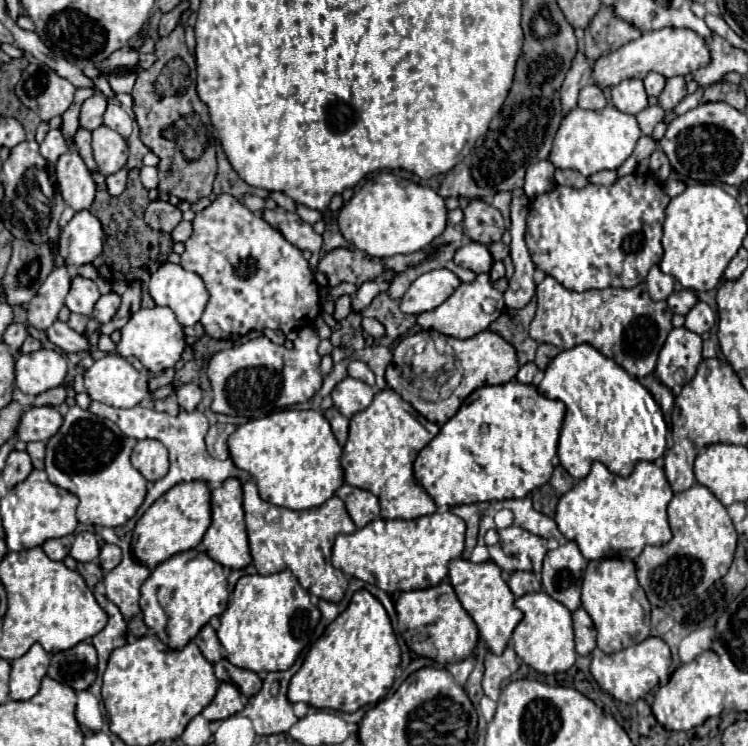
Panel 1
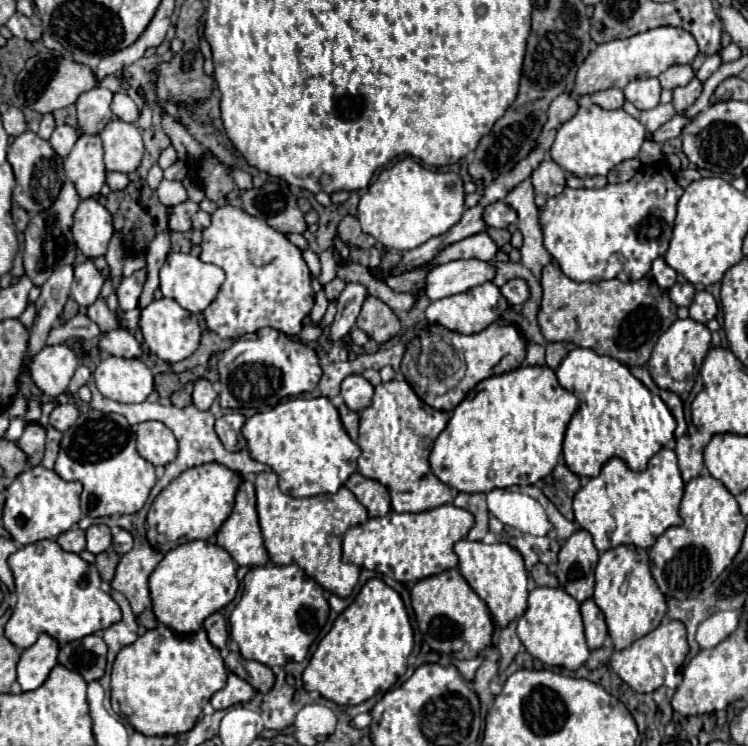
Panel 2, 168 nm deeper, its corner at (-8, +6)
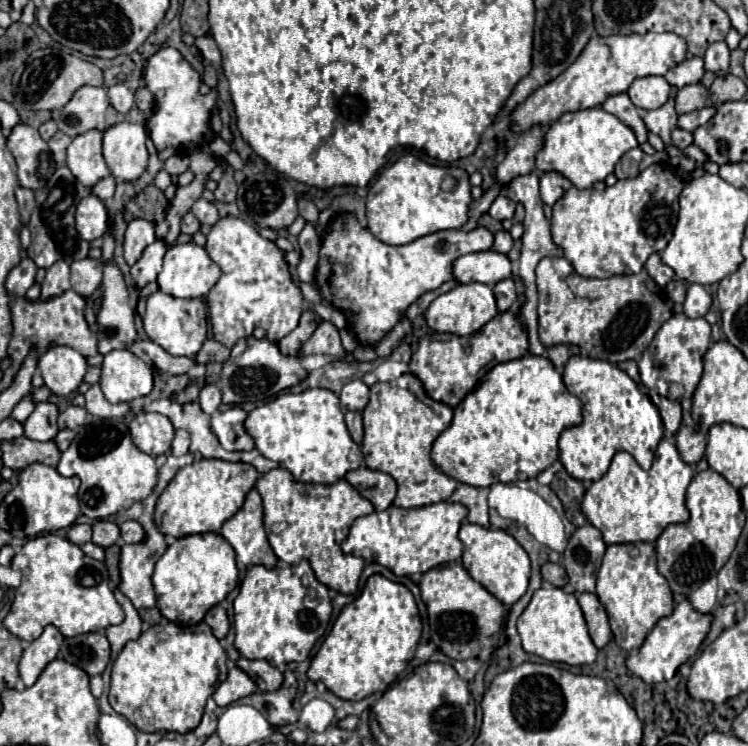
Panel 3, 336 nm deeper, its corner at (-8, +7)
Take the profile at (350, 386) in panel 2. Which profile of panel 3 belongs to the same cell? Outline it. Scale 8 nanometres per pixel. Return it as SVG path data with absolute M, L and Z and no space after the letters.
M351 380L339 394L341 406L347 410L363 410L369 402L369 386L363 380Z

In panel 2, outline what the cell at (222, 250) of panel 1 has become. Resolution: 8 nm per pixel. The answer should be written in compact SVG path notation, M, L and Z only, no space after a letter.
M225 205L219 207L211 215L211 225L203 231L201 241L201 259L219 265L225 271L225 283L221 285L217 297L211 301L211 305L203 311L207 329L217 333L221 339L239 339L241 335L255 333L261 327L273 327L285 335L299 335L303 329L303 321L309 315L313 307L313 295L309 281L309 267L301 257L301 251L287 241L287 237L275 229L269 229L265 221L257 221L257 217L249 217L243 209Z

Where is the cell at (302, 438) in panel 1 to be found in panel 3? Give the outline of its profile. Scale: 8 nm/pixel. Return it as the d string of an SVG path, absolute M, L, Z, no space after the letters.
M315 388L299 394L285 392L273 402L255 408L247 416L245 428L249 436L253 436L255 448L267 460L289 470L297 482L335 484L347 472L357 470L363 464L363 454L345 426L339 398L331 390Z

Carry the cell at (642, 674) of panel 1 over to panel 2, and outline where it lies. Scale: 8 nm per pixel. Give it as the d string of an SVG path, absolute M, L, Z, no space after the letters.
M667 619L657 629L653 629L643 639L635 641L631 647L623 651L615 651L611 655L611 667L615 673L637 693L651 693L664 685L665 673L679 673L689 653L687 629L681 621Z

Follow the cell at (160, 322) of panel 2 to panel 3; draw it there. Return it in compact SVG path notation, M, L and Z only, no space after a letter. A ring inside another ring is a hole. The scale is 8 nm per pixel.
M157 290L147 298L147 312L143 318L145 334L171 356L195 356L207 338L207 312L199 298L181 300ZM187 322L187 328L185 328Z

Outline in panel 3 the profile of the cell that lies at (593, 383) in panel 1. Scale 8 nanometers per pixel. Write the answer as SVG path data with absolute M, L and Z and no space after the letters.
M577 354L567 362L563 382L583 402L583 422L567 428L559 438L559 458L565 470L583 482L599 480L607 472L611 458L621 450L629 452L643 470L649 470L665 426L657 406L639 390L627 372L607 360Z

